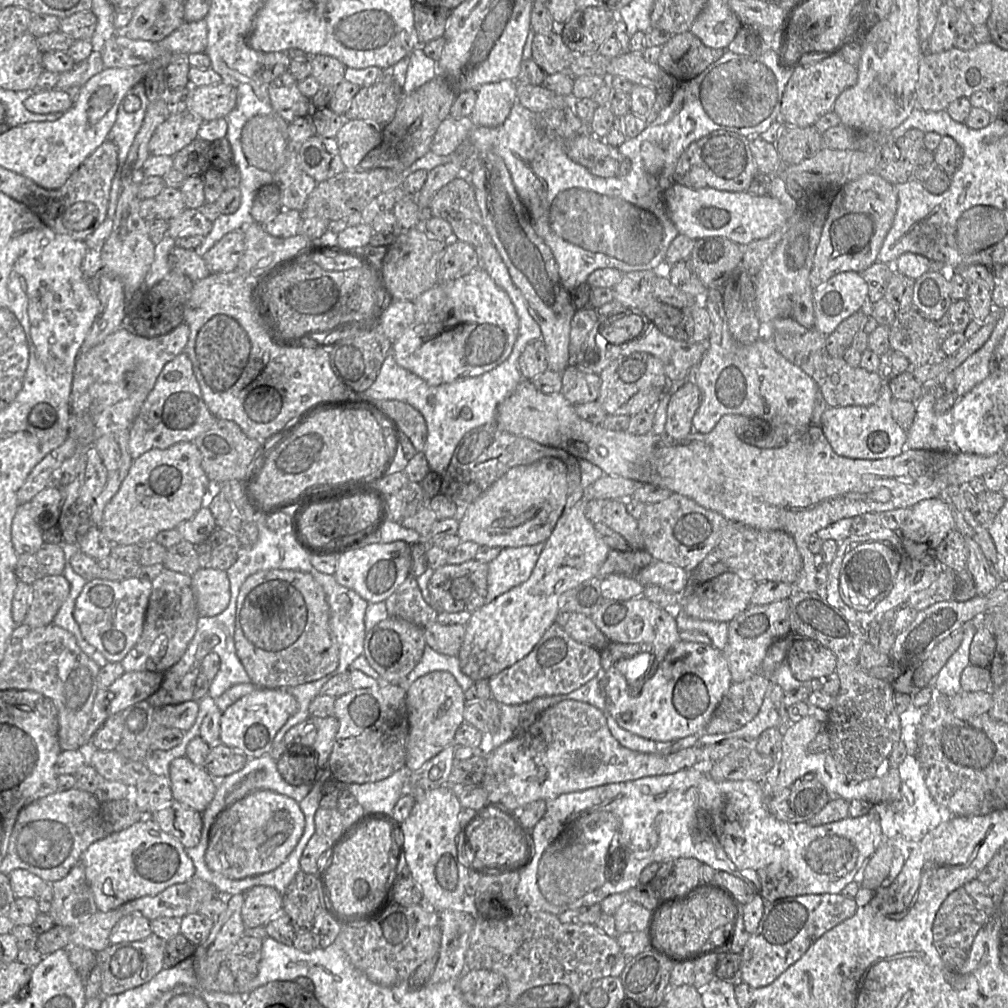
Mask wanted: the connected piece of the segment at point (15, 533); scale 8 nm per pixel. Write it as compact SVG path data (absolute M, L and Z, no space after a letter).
M30 502L19 505L12 521L11 539L17 555L35 555L43 546L43 531L32 517Z

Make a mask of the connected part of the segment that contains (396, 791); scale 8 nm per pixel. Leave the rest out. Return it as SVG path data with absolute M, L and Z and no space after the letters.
M405 765L390 777L364 784L338 782L339 790L348 789L364 811L393 813L397 801L408 794L408 777L411 771Z

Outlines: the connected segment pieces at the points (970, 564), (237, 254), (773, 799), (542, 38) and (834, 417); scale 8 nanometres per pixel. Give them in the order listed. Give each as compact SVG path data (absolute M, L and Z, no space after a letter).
M965 537L965 541L968 548L966 569L973 577L976 595L988 594L998 585L1000 578L992 573L979 544L969 537Z
M241 231L225 234L202 257L211 273L236 271L244 252L244 235Z
M807 773L779 794L769 795L766 806L776 819L787 823L800 823L811 819L830 800L830 795L816 775Z
M535 33L532 42L532 59L544 73L566 71L573 58L572 51L564 44L560 34Z
M881 387L878 400L869 406L827 407L821 416L821 427L832 449L852 459L883 459L895 457L906 448L906 430L892 417L890 388Z

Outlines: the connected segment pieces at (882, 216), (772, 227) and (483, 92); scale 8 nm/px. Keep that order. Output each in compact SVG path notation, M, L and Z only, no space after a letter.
M875 171L863 174L834 192L810 271L812 288L818 288L840 272L862 272L875 263L897 206L895 185Z
M676 182L664 190L663 198L668 215L679 234L693 240L703 237L726 237L746 246L753 240L769 237L774 231L785 227L787 210L769 194L754 195L749 191L725 191L714 188L692 189Z
M516 80L481 85L470 115L473 125L486 127L501 125L517 101L516 86Z

